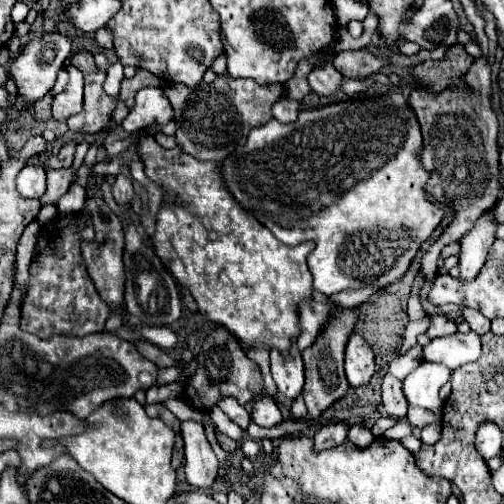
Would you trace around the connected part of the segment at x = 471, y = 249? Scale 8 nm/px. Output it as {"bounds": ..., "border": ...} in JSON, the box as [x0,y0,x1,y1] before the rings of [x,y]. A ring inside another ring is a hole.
{"bounds":[459,209,497,279],"border":[[[493,209],[489,213],[483,213],[479,221],[473,225],[471,231],[467,231],[461,237],[461,255],[459,255],[459,267],[461,267],[461,279],[471,279],[479,273],[479,269],[485,263],[487,251],[495,241],[497,221],[493,217]]]}

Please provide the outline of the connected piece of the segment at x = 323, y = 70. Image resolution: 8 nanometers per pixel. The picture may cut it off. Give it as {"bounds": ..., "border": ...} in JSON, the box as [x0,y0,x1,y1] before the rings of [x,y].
{"bounds":[309,65,343,95],"border":[[[323,65],[309,73],[309,85],[319,95],[335,93],[343,83],[343,75],[333,65]]]}

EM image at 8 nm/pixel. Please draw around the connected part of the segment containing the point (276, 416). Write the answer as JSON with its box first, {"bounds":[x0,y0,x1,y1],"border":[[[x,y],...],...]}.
{"bounds":[251,399,283,427],"border":[[[259,399],[253,403],[251,421],[257,423],[259,427],[273,427],[273,425],[281,423],[281,419],[283,419],[281,411],[273,399]]]}

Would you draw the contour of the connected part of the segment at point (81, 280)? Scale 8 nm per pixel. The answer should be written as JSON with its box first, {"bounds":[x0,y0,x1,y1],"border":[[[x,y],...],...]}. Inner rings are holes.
{"bounds":[21,209,109,339],"border":[[[81,209],[79,213],[73,215],[57,215],[55,221],[49,221],[47,225],[41,227],[37,235],[37,245],[35,245],[35,257],[31,261],[31,273],[29,273],[29,283],[23,293],[23,305],[21,305],[21,329],[27,333],[33,333],[41,339],[53,337],[53,335],[91,335],[97,331],[103,331],[105,319],[109,317],[107,305],[101,301],[99,293],[93,287],[93,281],[85,269],[85,263],[81,259],[81,243],[83,241],[93,241],[95,231],[91,225],[91,215],[87,209]],[[79,217],[85,217],[87,221],[81,225]]]}

